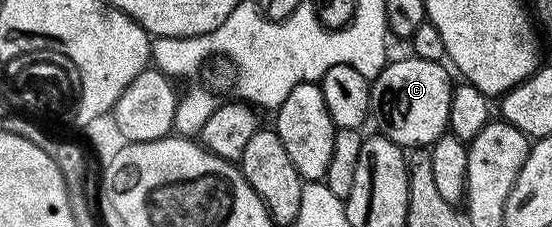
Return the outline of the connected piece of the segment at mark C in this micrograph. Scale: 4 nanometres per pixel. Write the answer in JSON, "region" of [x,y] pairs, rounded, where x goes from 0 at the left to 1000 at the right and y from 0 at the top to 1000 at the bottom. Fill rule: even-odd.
{"region":[[[736,242],[725,269],[703,264],[694,304],[672,357],[672,515],[687,546],[685,581],[712,630],[728,639],[732,661],[750,665],[779,648],[813,568],[813,454],[821,361],[810,326],[812,291],[793,269]]]}

